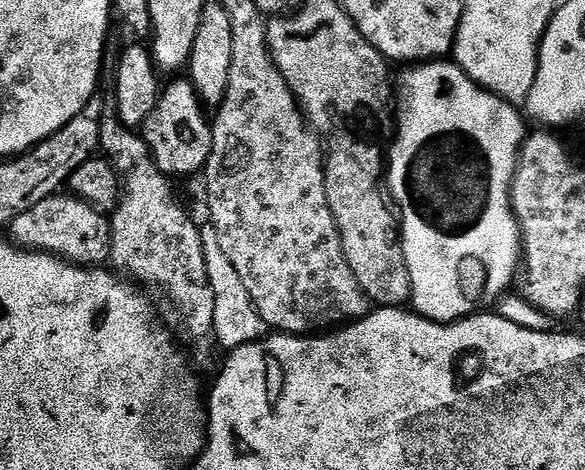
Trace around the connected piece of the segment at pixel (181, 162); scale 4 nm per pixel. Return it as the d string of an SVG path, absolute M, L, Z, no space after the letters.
M189 79L171 80L174 81L167 88L165 85L161 89L156 110L148 114L146 123L140 129L140 135L150 147L154 165L168 178L194 176L197 172L199 175L212 154L214 129L208 119L207 109Z

